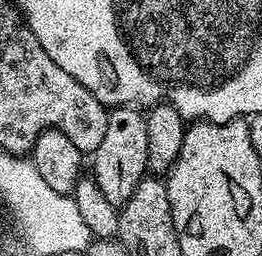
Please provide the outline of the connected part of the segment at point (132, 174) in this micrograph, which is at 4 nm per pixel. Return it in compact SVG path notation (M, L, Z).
M115 107L107 114L105 139L93 154L95 170L93 176L101 195L110 205L121 207L137 191L137 183L148 176L149 131L146 116L135 107Z

